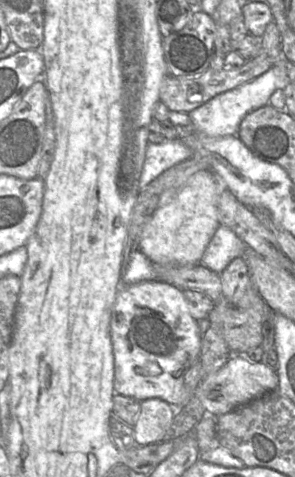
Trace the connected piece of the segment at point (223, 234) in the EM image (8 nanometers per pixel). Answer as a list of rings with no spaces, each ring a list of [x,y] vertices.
[[[220,224],[209,242],[201,263],[220,274],[228,264],[242,256],[248,247],[229,227]]]

